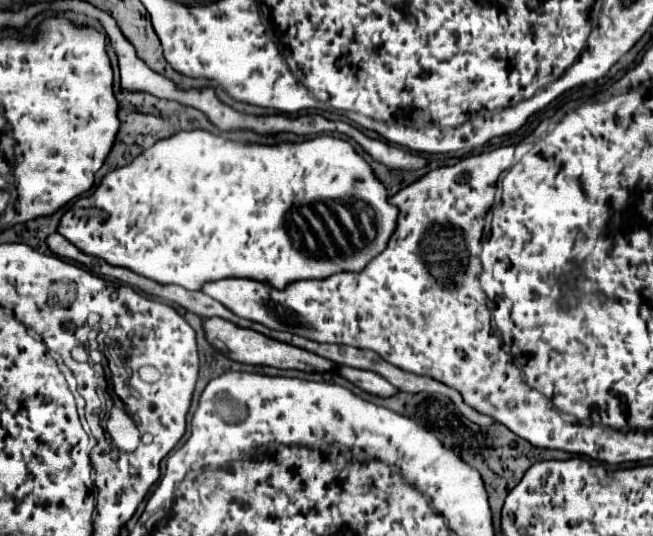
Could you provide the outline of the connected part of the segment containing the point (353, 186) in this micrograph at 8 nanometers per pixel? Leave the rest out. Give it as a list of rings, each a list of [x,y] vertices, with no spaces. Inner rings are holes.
[[[196,129],[196,131],[180,131],[172,135],[170,139],[162,139],[154,143],[150,149],[146,149],[142,155],[138,155],[130,165],[110,171],[102,179],[102,183],[94,189],[92,195],[76,199],[76,203],[62,215],[58,223],[58,233],[66,237],[70,243],[74,243],[86,255],[102,257],[110,265],[132,269],[138,275],[144,275],[164,285],[176,283],[176,285],[182,285],[184,289],[198,291],[206,281],[216,281],[224,277],[248,277],[258,281],[270,281],[270,285],[282,289],[284,285],[298,279],[312,279],[312,277],[320,279],[326,275],[334,275],[338,271],[364,269],[364,265],[386,247],[388,237],[392,235],[396,227],[396,217],[398,217],[398,209],[388,203],[384,185],[380,185],[370,165],[344,139],[336,139],[332,135],[320,135],[316,139],[294,143],[294,145],[282,143],[282,145],[266,147],[266,145],[240,145],[234,141],[226,141],[218,135],[212,135],[208,131]]]

